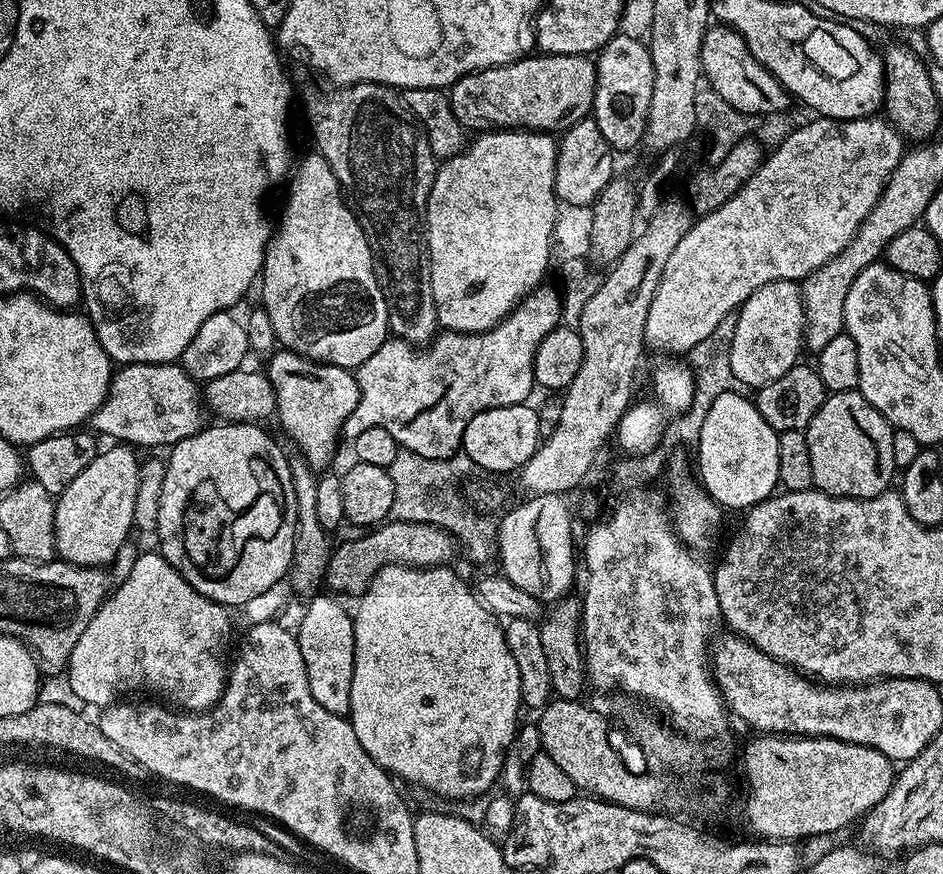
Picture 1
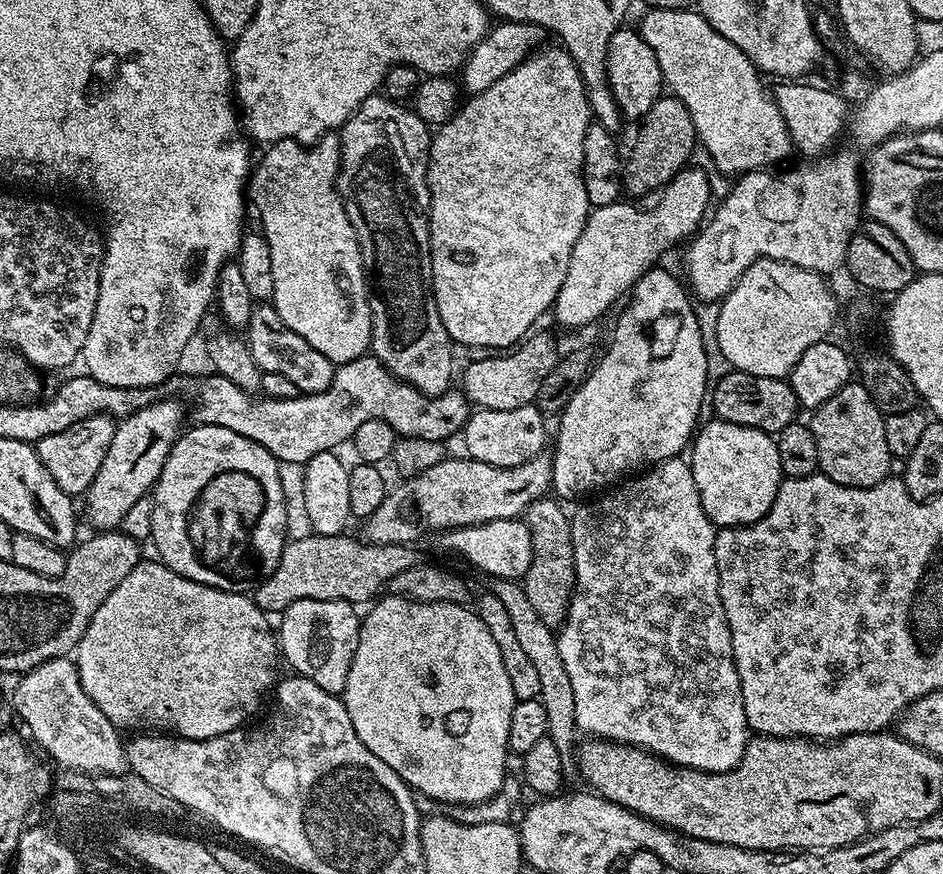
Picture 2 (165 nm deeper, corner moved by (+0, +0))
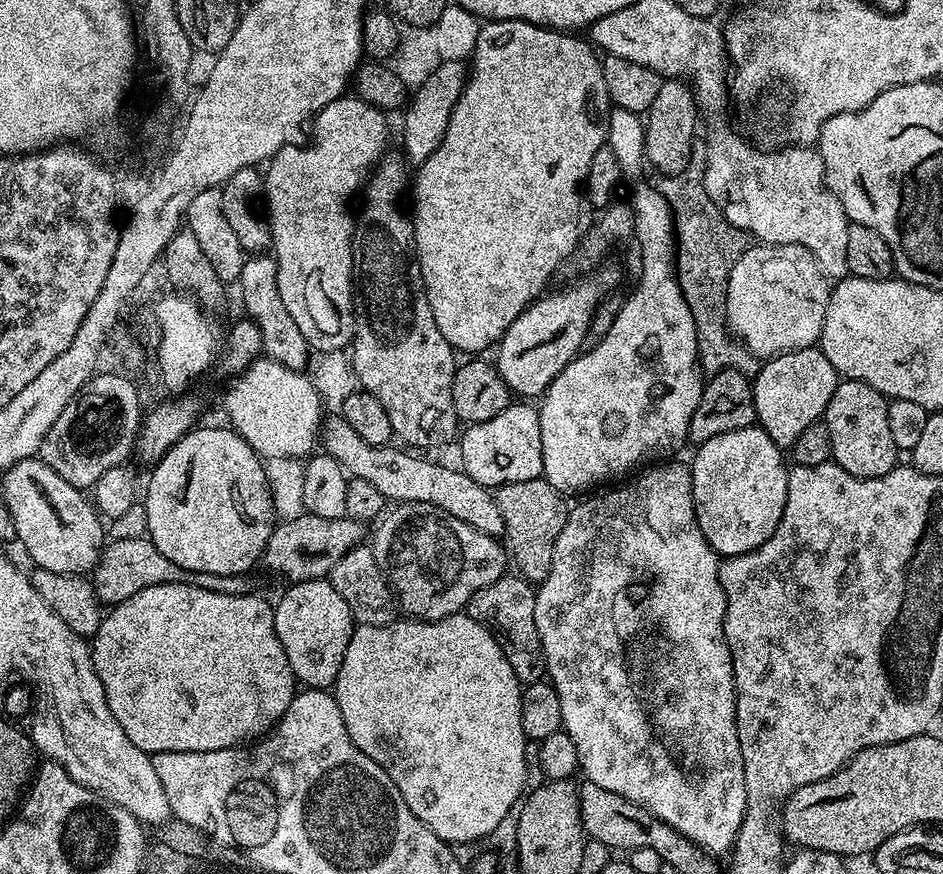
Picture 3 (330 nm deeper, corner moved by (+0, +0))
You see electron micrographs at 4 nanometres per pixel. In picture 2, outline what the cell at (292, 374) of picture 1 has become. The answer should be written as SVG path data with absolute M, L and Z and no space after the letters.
M260 302L253 307L246 329L246 343L254 362L261 370L290 378L297 393L324 392L332 385L334 375L332 361L318 354L318 350L314 350L314 346L310 346L310 342L302 338L302 334L294 334L294 330L290 330L290 326L286 326L282 318L278 318L276 309L271 303Z

